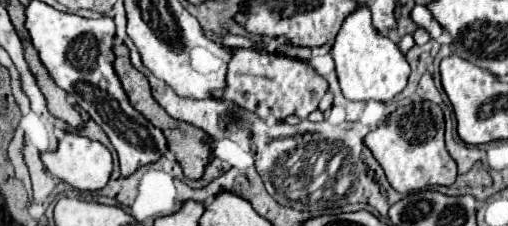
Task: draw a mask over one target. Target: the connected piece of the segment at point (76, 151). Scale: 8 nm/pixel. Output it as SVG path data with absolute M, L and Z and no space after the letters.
M67 132L59 140L59 148L55 152L43 154L41 160L55 178L73 186L75 190L89 190L89 192L105 188L105 184L109 182L111 170L113 170L111 152L103 144L93 142L93 140L89 140L85 136L79 136L79 134L73 134L73 132Z

